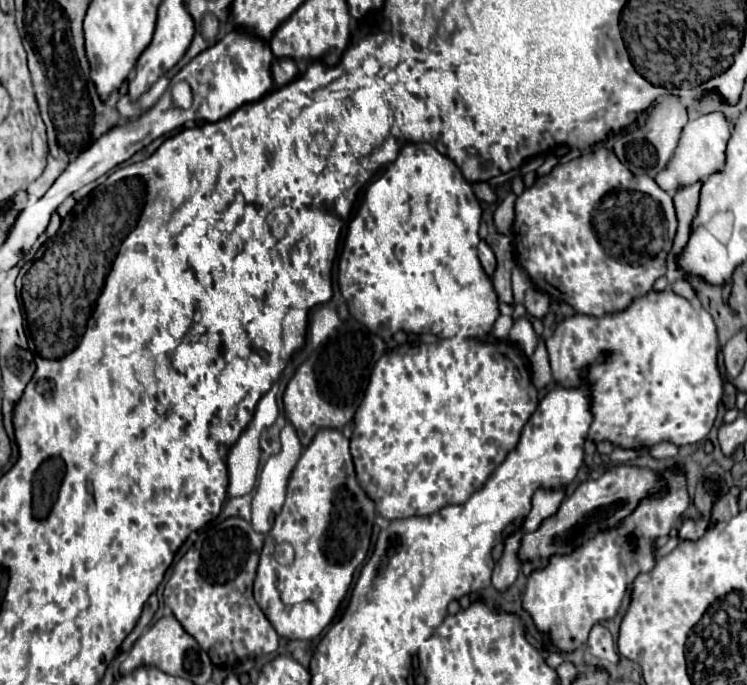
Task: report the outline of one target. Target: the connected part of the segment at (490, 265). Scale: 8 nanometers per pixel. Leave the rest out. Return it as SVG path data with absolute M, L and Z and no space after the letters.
M481 241L478 245L478 257L483 269L485 269L485 273L493 275L493 271L495 271L495 255L493 255L491 247L485 241Z

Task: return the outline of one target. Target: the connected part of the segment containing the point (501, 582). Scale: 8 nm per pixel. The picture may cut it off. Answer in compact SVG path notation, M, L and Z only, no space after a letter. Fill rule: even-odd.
M517 531L513 537L509 537L505 541L505 553L501 557L501 561L495 565L493 569L493 579L491 579L491 585L497 589L497 591L507 591L513 581L517 579L517 573L519 573L519 559L517 559L517 549L519 549L519 537L523 535L523 531Z

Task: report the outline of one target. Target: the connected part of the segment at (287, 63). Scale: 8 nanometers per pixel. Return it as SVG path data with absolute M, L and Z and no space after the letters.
M275 57L271 61L271 77L273 77L273 85L277 85L277 87L287 85L299 73L301 71L299 71L299 67L297 67L297 63L293 59L287 59L287 57L285 59L279 59L279 57Z

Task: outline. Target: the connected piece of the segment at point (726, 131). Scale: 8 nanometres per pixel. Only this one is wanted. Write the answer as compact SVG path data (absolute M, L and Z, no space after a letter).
M709 113L709 115L697 117L695 121L689 121L681 131L679 145L673 157L669 159L665 171L657 173L655 177L657 185L663 191L671 193L681 187L689 187L697 181L703 181L713 173L719 173L725 167L725 147L729 139L731 139L731 125L721 113Z

